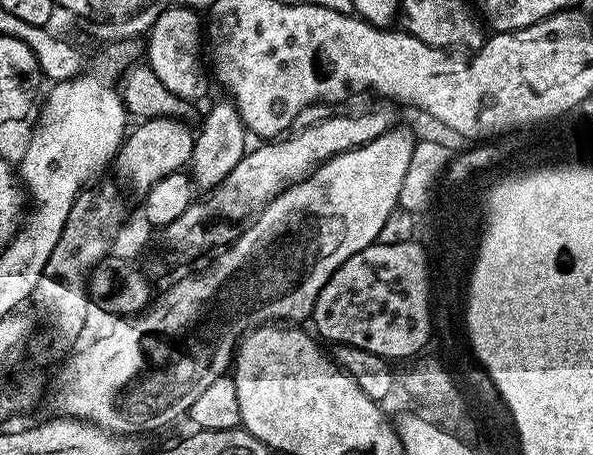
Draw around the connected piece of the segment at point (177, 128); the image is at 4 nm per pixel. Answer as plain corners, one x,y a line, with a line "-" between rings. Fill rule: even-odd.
148,118
124,137
117,155
119,174
135,190
146,192
163,177
182,171
193,156
196,131
178,118
-
135,130
135,131
134,131

